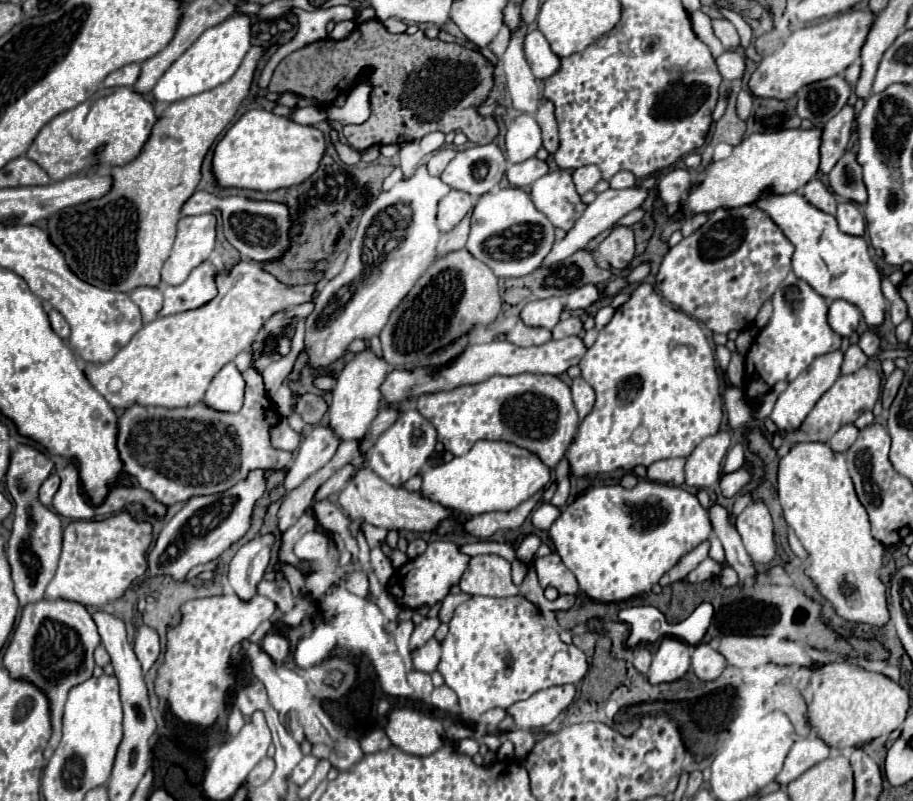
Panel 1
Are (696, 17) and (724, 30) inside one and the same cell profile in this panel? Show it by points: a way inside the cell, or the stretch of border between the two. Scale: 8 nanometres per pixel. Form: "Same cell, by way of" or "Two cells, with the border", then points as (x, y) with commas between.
Two cells, with the border (713, 16), (712, 27), (715, 36), (717, 36), (717, 38), (721, 41), (721, 44), (726, 49)

